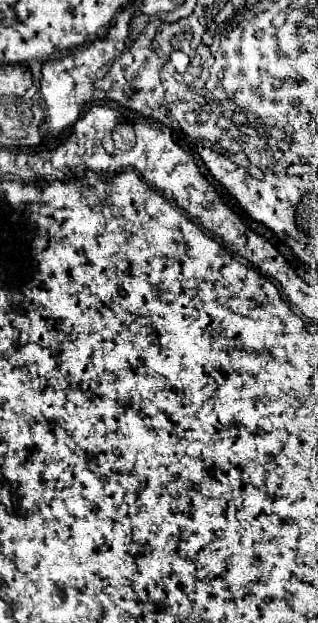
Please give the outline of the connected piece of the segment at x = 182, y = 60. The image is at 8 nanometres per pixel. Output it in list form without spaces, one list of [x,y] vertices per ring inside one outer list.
[[[173,51],[169,56],[168,56],[168,62],[173,65],[177,73],[183,73],[189,62],[190,59],[188,55],[181,51]]]

